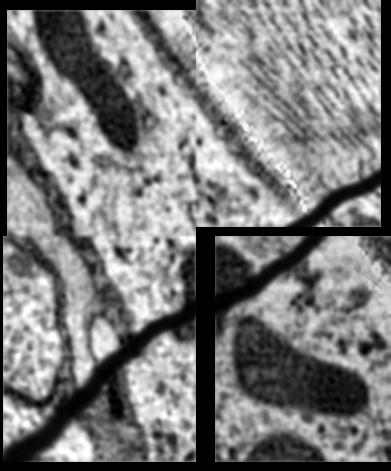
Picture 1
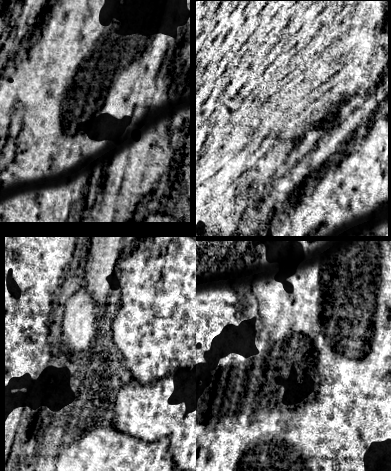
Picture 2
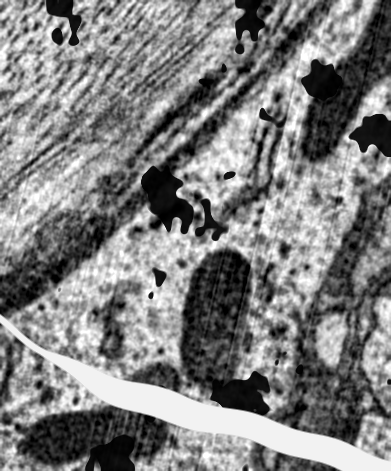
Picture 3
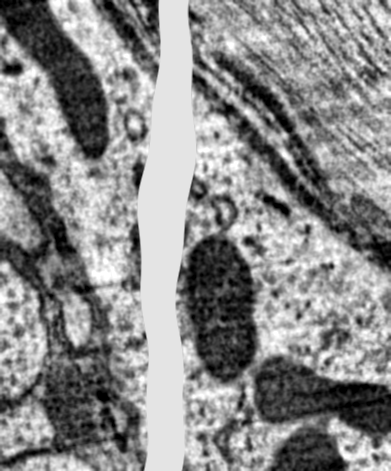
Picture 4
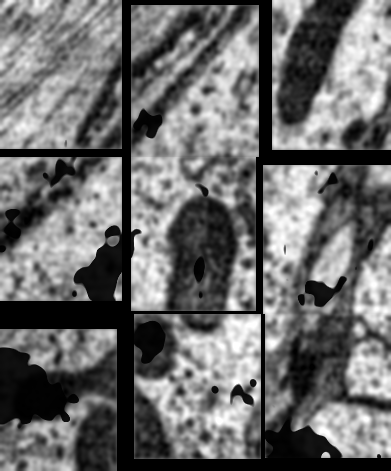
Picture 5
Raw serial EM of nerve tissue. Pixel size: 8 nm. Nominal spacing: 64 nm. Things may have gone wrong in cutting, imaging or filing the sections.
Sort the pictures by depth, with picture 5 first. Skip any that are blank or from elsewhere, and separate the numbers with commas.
5, 4, 3, 2, 1

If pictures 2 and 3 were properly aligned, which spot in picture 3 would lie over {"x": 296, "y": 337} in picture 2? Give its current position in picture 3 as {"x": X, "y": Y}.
{"x": 159, "y": 365}

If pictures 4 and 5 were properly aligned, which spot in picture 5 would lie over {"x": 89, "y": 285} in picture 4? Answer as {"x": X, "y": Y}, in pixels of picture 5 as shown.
{"x": 306, "y": 251}

